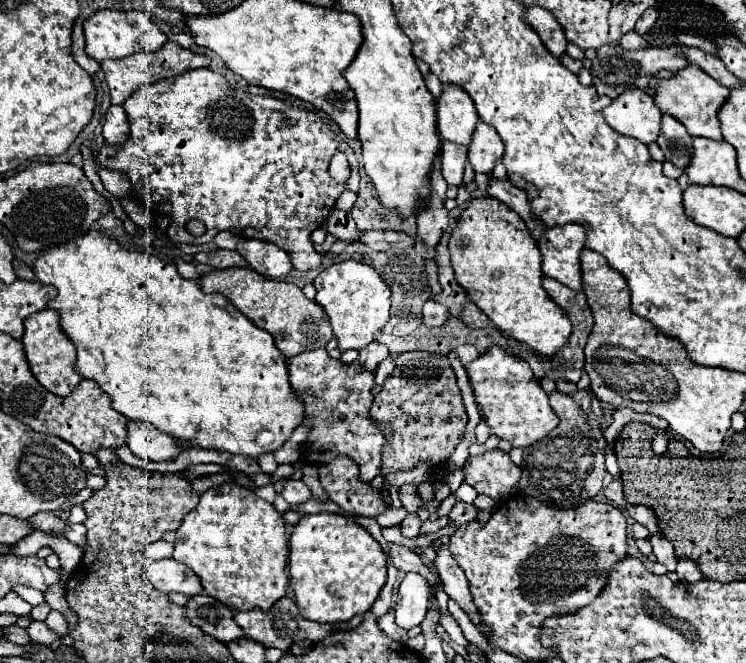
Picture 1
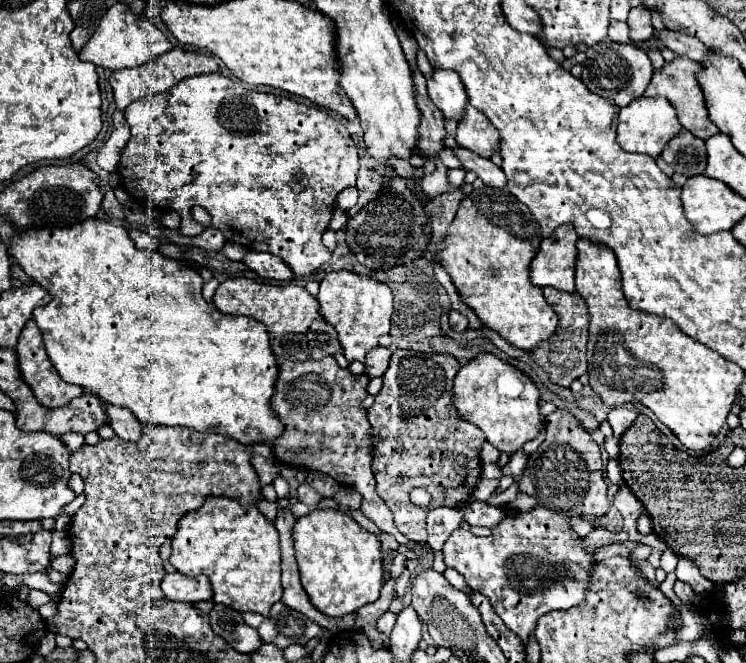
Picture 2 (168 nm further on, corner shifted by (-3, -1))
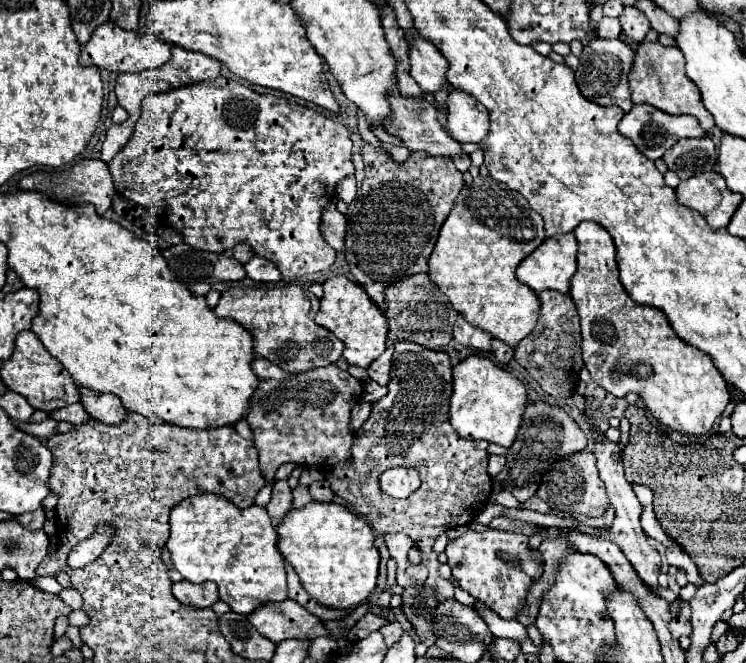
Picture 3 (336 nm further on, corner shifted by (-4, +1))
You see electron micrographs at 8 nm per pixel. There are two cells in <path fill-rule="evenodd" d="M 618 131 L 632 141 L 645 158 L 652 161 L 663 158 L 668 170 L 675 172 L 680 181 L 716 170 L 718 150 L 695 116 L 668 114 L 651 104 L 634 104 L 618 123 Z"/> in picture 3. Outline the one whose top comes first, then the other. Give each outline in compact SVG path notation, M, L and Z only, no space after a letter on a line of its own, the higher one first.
M634 104L618 123L618 131L632 141L645 158L652 161L662 158L664 152L676 144L677 140L707 136L695 116L668 114L651 104Z
M709 134L701 138L677 140L671 148L664 152L662 158L679 177L687 180L695 174L715 171L717 167L717 148Z

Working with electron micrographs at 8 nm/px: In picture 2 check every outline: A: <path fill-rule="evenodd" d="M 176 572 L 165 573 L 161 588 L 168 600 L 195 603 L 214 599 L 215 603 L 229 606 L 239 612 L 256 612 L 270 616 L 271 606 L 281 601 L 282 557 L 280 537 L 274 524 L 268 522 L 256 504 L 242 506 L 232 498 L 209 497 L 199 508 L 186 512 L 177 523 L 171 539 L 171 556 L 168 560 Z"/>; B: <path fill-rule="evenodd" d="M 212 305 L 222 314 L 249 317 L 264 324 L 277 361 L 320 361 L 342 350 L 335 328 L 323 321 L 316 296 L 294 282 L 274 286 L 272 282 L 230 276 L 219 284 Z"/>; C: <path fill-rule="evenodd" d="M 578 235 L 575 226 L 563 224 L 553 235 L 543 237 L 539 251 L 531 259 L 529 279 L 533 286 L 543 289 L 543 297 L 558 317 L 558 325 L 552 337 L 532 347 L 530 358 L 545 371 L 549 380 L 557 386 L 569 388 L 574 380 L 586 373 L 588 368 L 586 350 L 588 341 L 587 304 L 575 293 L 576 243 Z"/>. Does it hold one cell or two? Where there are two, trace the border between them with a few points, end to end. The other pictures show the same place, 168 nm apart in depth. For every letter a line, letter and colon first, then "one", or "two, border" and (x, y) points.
A: two, border (176, 572), (178, 571), (188, 576), (206, 575), (211, 584), (213, 597)
B: one
C: two, border (542, 288), (551, 286), (562, 291), (574, 291)

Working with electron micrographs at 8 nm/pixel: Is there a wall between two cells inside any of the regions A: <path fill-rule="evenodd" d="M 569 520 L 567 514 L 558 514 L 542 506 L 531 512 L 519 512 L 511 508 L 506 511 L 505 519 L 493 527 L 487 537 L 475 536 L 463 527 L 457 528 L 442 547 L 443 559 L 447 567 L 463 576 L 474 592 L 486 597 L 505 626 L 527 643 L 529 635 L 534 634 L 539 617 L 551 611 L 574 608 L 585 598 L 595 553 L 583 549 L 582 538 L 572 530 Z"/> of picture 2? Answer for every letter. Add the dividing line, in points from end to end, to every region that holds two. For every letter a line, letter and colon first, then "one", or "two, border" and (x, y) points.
A: one

